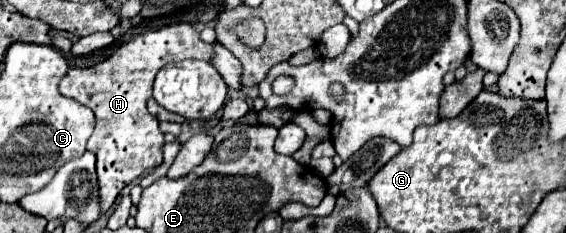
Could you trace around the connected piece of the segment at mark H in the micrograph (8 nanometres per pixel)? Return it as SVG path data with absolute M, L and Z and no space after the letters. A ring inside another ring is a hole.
M175 23L167 25L155 31L141 33L133 37L131 41L123 43L109 59L103 63L97 63L87 69L69 69L67 75L59 83L59 91L63 97L75 99L83 105L87 105L95 113L95 131L87 143L87 149L97 155L97 177L99 177L99 193L101 193L101 211L109 211L109 207L115 203L117 195L125 185L129 185L133 179L147 175L153 171L153 167L159 167L163 161L163 133L159 131L159 121L147 111L147 99L151 97L151 85L161 67L175 61L185 59L201 59L201 61L213 61L213 45L201 41L199 31L191 23Z

